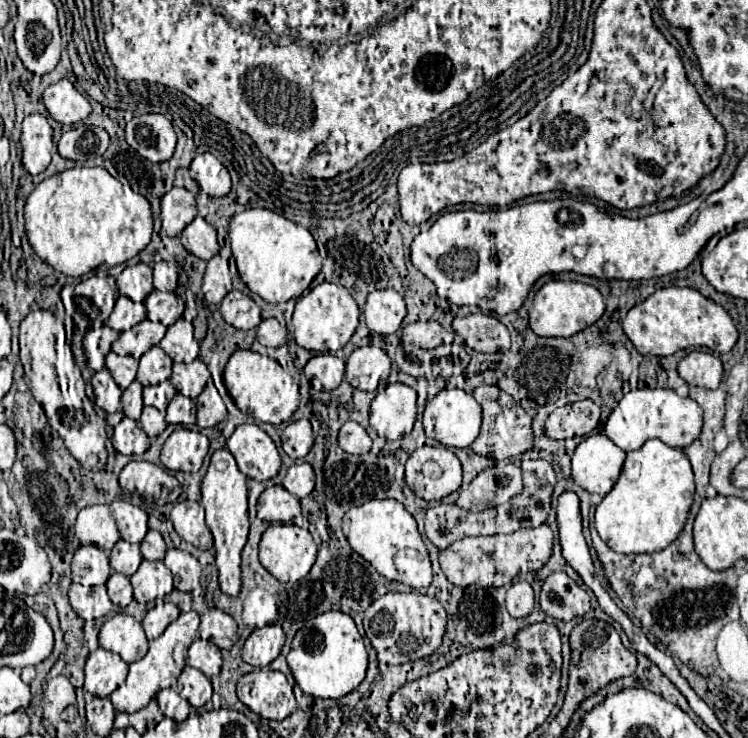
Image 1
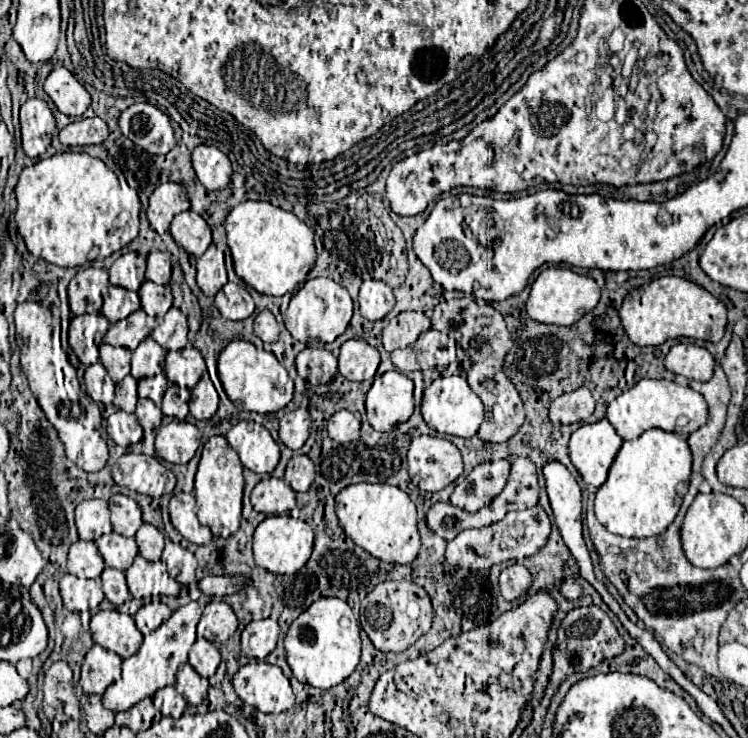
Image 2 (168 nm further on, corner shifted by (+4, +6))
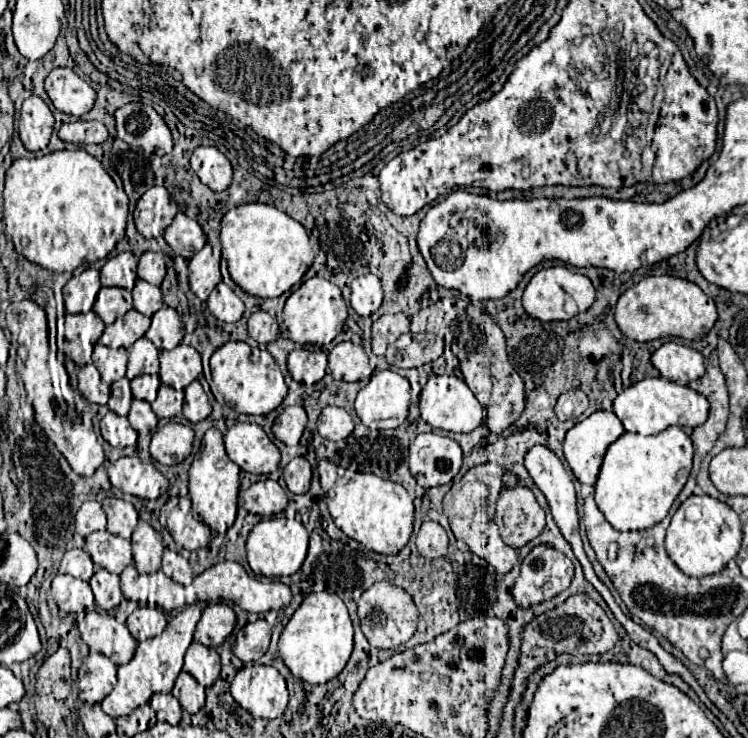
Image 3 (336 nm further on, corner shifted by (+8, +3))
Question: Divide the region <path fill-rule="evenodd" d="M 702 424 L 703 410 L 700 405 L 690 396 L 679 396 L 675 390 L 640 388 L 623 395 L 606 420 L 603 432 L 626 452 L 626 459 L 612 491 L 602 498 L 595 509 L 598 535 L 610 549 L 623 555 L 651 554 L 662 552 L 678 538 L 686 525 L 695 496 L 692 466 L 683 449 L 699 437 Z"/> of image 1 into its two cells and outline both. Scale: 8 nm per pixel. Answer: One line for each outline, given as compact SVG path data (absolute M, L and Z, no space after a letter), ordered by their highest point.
M640 388L623 395L606 420L603 432L626 454L640 449L650 439L660 439L673 449L683 450L699 437L702 424L703 410L690 396L679 396L668 388Z
M660 439L646 441L640 449L626 454L620 478L596 506L595 526L600 539L623 555L662 552L686 525L695 496L694 483L692 466L683 450L673 449Z

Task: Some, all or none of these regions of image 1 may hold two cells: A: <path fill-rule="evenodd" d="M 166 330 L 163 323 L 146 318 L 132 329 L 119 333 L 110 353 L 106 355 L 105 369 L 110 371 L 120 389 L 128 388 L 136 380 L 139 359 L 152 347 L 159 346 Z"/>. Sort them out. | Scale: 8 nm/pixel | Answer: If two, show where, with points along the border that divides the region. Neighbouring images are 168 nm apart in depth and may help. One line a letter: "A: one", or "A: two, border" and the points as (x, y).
A: two, border (111, 351), (121, 355), (129, 354), (138, 360)

